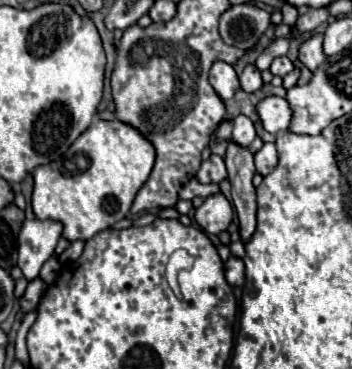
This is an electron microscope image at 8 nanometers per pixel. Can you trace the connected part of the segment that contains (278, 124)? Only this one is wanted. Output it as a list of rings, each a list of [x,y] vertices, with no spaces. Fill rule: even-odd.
[[[268,96],[268,98],[260,100],[256,104],[256,112],[258,112],[258,118],[260,118],[264,130],[270,134],[284,132],[288,128],[290,116],[292,116],[292,112],[288,110],[288,102],[280,96]]]

